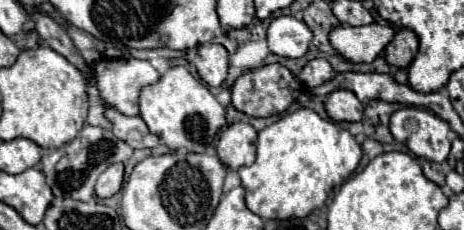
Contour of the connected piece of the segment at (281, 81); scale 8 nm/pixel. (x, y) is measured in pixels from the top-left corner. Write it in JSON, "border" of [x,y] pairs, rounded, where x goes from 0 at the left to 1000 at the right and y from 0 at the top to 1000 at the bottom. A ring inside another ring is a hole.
{"border":[[[591,274],[522,317],[500,378],[500,457],[513,483],[530,491],[534,509],[582,509],[612,491],[638,439],[638,413],[642,413],[638,335],[603,274]]]}

